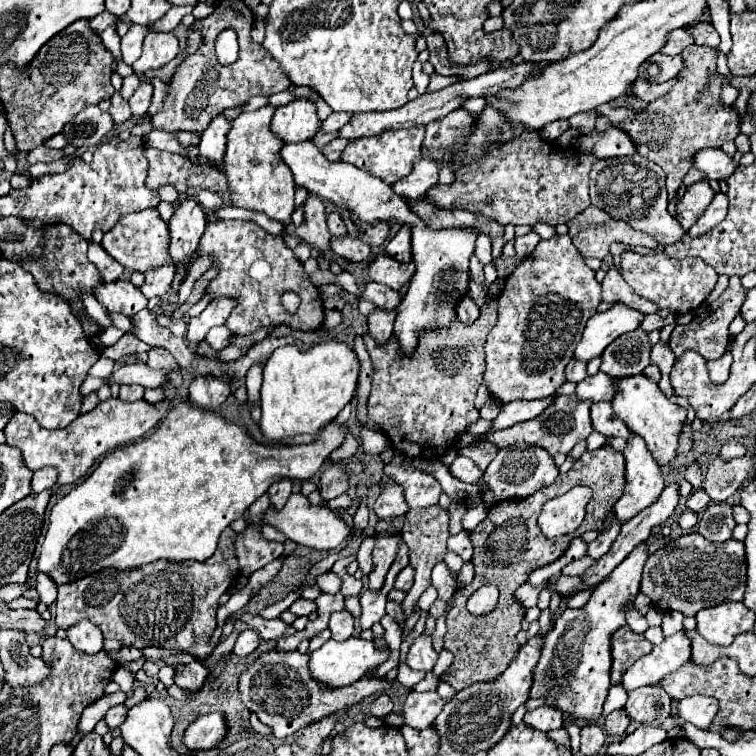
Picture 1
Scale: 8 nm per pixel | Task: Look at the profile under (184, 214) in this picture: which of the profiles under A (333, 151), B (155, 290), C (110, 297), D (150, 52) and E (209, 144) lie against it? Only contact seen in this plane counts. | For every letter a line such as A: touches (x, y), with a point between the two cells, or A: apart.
A: apart
B: touches (173, 278)
C: apart
D: apart
E: apart

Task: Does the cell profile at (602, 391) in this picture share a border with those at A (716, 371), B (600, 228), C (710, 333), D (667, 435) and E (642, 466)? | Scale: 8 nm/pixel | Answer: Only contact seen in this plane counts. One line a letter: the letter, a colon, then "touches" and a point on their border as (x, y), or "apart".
A: apart
B: apart
C: apart
D: touches (616, 389)
E: apart

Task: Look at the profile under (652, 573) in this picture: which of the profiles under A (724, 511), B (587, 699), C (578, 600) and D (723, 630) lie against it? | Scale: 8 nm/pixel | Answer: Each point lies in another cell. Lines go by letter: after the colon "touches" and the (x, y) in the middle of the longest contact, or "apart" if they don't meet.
A: touches (711, 540)
B: touches (641, 573)
C: apart
D: touches (718, 604)

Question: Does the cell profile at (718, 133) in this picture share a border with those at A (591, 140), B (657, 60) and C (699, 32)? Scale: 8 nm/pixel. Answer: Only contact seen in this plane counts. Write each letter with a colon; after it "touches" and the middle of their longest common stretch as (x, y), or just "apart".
A: touches (628, 135)
B: touches (683, 64)
C: touches (705, 46)

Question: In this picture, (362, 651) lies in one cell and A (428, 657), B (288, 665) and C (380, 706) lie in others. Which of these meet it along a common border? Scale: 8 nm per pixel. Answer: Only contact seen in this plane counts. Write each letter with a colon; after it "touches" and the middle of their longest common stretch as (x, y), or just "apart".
A: apart
B: touches (323, 683)
C: apart

